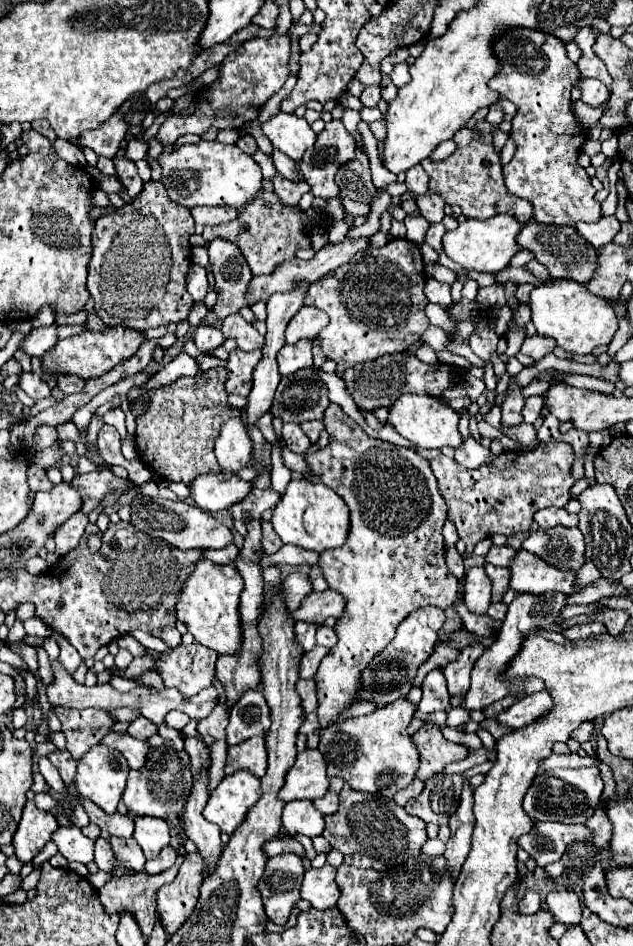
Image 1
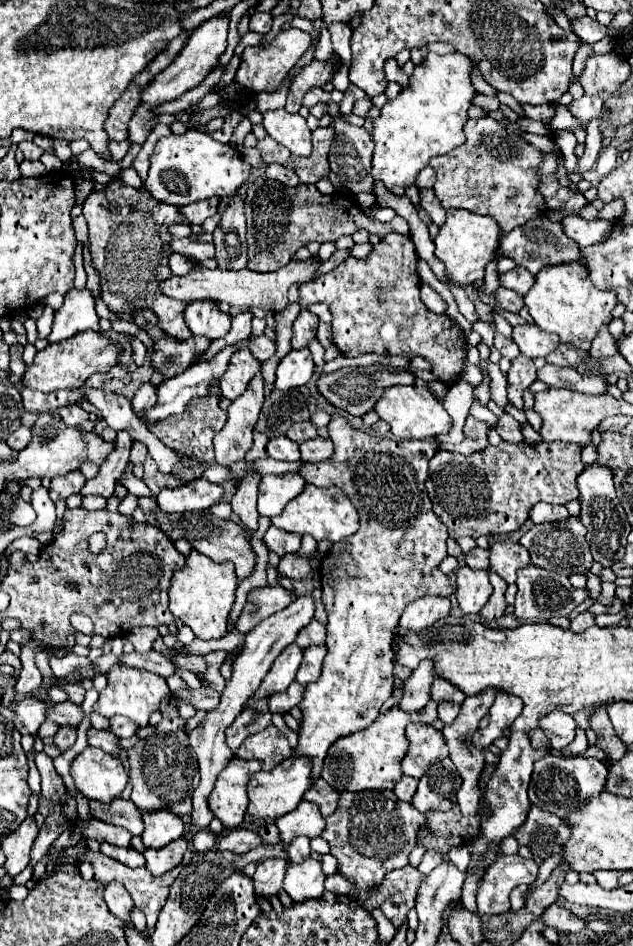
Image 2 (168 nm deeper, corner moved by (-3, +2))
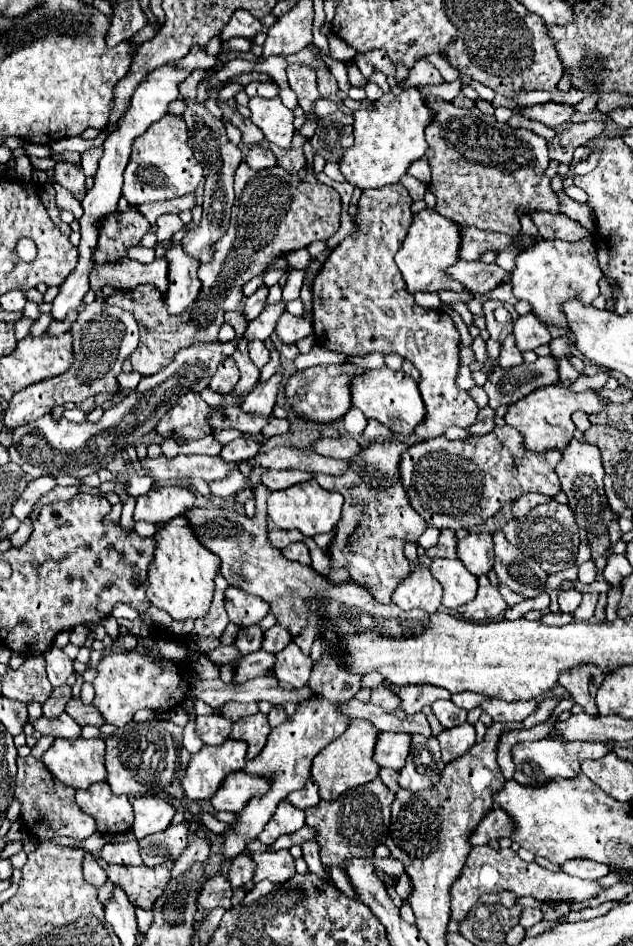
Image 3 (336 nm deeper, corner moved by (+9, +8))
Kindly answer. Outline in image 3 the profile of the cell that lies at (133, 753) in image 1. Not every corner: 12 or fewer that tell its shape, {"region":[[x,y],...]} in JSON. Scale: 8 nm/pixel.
{"region":[[67,713],[33,721],[35,731],[63,739],[79,739],[81,725]]}

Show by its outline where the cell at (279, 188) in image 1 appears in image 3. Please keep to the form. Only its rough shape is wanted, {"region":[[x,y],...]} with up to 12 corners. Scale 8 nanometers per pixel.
{"region":[[255,145],[247,153],[247,165],[255,171],[271,169],[277,159],[269,147]]}

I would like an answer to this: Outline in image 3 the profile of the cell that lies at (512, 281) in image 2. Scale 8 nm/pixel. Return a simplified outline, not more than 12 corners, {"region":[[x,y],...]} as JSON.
{"region":[[457,261],[447,269],[475,293],[511,281],[497,263]]}

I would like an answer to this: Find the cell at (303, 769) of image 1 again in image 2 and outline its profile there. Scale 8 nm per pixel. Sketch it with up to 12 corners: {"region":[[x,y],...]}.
{"region":[[289,757],[247,785],[247,813],[273,821],[311,787],[311,761]]}

